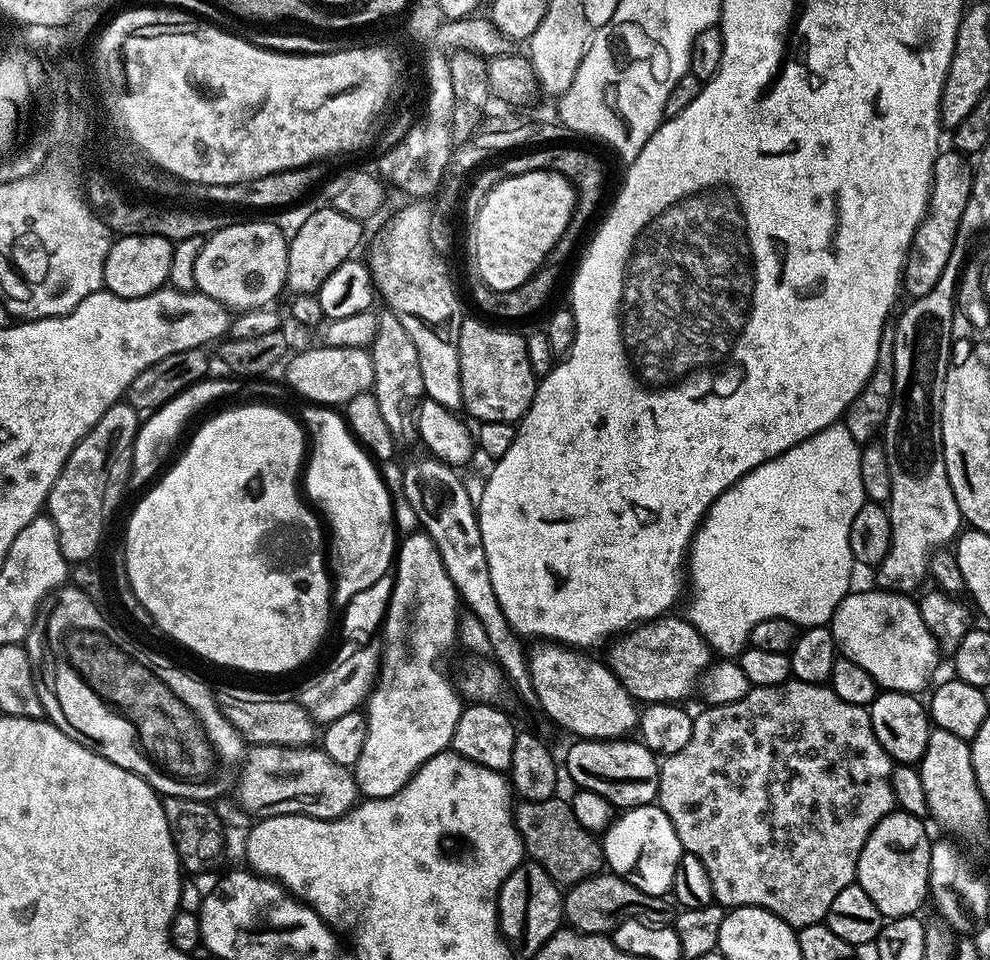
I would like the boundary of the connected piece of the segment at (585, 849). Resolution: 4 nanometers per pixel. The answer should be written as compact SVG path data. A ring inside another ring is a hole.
M555 796L517 803L513 809L513 824L520 834L529 859L542 865L557 884L571 886L597 875L603 869L603 847L593 833L578 823L571 805L565 799L560 799L561 797Z

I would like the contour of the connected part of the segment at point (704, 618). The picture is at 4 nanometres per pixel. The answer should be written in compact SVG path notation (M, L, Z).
M847 423L831 424L818 434L806 438L801 444L794 445L781 453L780 456L767 460L762 466L747 472L741 480L734 482L734 486L730 486L710 506L710 510L701 521L695 536L692 537L690 549L690 596L692 592L692 605L689 606L686 616L687 619L691 620L692 625L702 633L713 653L724 658L739 657L748 644L750 630L766 618L786 618L791 624L797 625L801 629L818 628L831 621L833 614L836 613L836 607L841 604L853 587L852 568L854 569L854 561L850 550L850 526L854 526L854 517L866 503L864 487L862 486L861 451L861 445L856 443L854 434L850 434Z

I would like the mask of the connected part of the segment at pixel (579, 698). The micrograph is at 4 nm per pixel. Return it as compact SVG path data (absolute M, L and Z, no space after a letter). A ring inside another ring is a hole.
M540 646L536 653L531 653L530 663L528 669L532 675L532 681L534 682L534 694L536 695L536 704L538 708L541 708L554 723L560 728L565 728L568 732L573 732L573 737L581 740L618 740L627 737L629 734L635 733L638 728L638 704L637 701L632 699L632 696L626 690L626 686L622 686L622 682L612 672L612 669L608 667L607 663L603 659L595 660L592 654L585 654L583 651L567 646Z

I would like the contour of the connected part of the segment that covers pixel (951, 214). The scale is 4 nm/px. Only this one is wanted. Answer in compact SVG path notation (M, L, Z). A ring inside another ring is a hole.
M955 150L941 151L934 162L936 179L932 189L932 203L928 205L928 215L924 217L920 231L916 234L904 267L902 292L905 297L908 295L908 298L917 300L930 294L930 290L934 290L934 282L942 278L942 270L946 270L946 262L950 262L950 254L956 245L958 226L962 222L962 213L966 210L966 202L970 198L972 169L969 157Z

